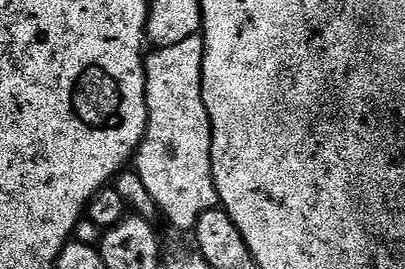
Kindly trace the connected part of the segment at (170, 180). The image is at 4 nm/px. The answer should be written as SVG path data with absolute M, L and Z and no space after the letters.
M195 35L184 39L181 43L176 43L173 47L164 47L163 49L154 49L147 52L144 57L146 67L146 133L142 136L142 141L138 144L136 156L133 158L133 168L138 168L136 180L144 183L144 191L154 200L154 208L160 214L166 216L166 221L170 225L175 225L178 229L193 230L195 223L204 215L204 211L219 208L218 192L212 179L210 170L210 120L202 106L202 38Z

